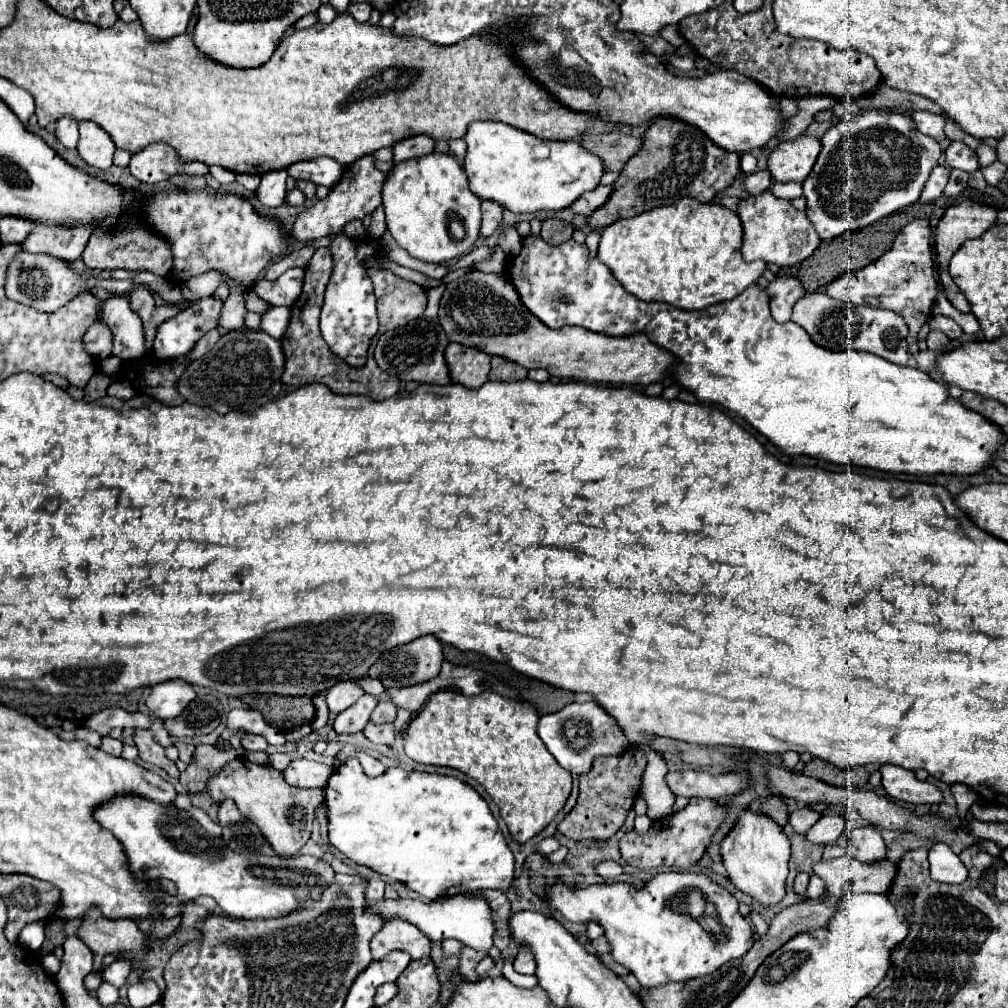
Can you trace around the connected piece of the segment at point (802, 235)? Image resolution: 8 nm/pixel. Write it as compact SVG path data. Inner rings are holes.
M769 190L757 196L747 196L739 202L737 216L743 226L743 248L741 254L747 262L765 260L777 266L795 266L803 262L819 246L821 238L817 236L813 224L809 222L805 210L795 210L789 200L775 198Z

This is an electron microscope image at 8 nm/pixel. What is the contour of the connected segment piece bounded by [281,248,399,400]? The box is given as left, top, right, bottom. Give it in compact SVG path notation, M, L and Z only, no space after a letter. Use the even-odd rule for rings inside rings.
M317 248L313 258L309 260L305 268L305 286L299 300L291 306L291 320L285 334L285 340L281 340L281 348L285 354L285 372L283 382L291 386L305 386L305 384L325 384L333 394L365 394L373 400L385 400L399 392L399 380L385 374L373 360L373 348L369 350L367 364L361 368L351 368L341 358L337 358L319 332L319 312L323 302L323 292L329 282L329 274L333 272L333 258L327 248Z

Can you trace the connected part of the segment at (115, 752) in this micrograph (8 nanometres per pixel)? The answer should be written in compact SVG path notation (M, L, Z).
M105 736L103 740L101 740L101 746L99 746L103 752L107 752L107 754L111 754L111 756L121 756L121 748L123 748L123 744L121 744L121 740L115 740L115 738L111 738L111 736Z

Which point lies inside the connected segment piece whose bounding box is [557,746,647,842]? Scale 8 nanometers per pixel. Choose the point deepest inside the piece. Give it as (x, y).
(607, 792)

